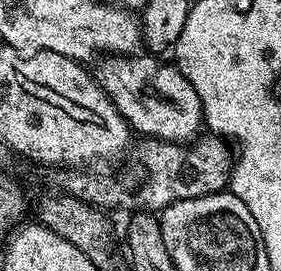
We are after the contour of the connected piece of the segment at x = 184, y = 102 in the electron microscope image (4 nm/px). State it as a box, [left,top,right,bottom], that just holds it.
[93,54,205,145]

